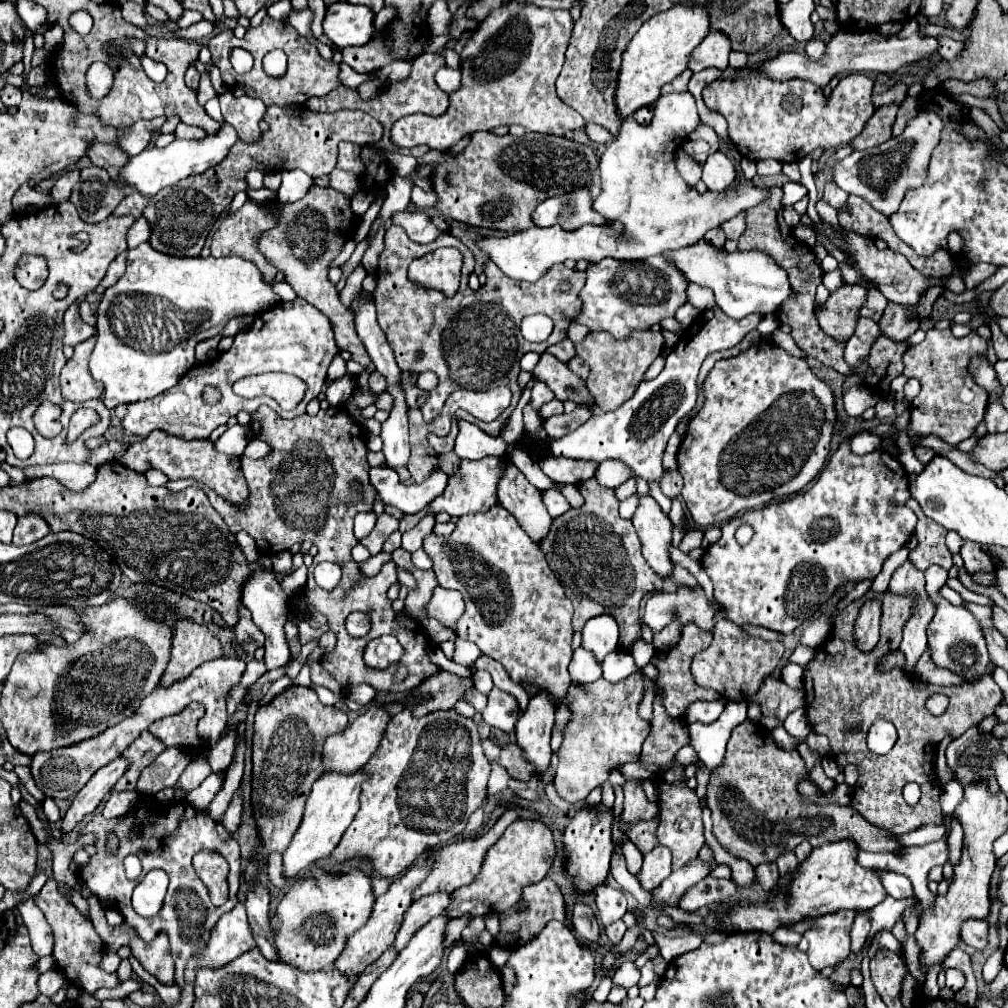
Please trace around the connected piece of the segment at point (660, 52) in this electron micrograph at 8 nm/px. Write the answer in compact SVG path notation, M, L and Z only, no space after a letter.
M673 5L665 13L657 13L637 31L631 39L623 65L619 71L619 87L617 87L617 109L623 117L635 113L639 107L651 105L657 101L659 91L665 83L671 83L679 73L683 73L689 65L691 53L709 33L709 11L707 5Z

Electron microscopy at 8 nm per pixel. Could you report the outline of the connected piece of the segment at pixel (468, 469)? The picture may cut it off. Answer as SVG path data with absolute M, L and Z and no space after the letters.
M483 457L479 461L467 461L463 459L459 465L459 471L455 475L449 477L449 483L445 487L445 491L435 497L425 511L419 511L415 515L405 515L399 523L399 531L405 533L409 529L413 529L427 513L449 513L451 517L461 517L461 515L469 515L469 513L485 513L489 507L497 505L497 483L501 479L501 469L499 469L499 457Z

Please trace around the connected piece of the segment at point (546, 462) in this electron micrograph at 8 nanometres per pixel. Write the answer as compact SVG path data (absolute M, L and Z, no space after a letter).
M547 455L545 459L539 461L541 471L551 477L557 483L573 483L579 485L581 481L587 481L595 475L597 463L593 461L577 461L577 459L565 459L565 457L553 457Z

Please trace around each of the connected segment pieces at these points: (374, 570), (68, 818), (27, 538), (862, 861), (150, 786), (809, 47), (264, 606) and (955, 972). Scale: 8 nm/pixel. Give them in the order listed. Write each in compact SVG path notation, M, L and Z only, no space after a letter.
M381 551L381 553L373 555L369 561L361 563L361 571L363 571L365 575L369 575L369 577L371 577L371 575L377 575L379 569L381 569L381 565L387 563L387 561L391 561L391 555L385 553L385 551Z
M117 757L113 759L109 765L101 767L91 779L89 783L75 795L71 807L67 809L65 817L63 817L63 831L71 831L85 815L93 813L97 809L97 805L101 803L101 799L111 793L113 785L121 779L121 775L125 773L125 769L129 769L129 761L127 757Z
M25 515L19 517L15 533L13 533L13 543L15 545L25 545L25 543L33 543L37 539L43 539L49 533L49 525L37 517L37 515Z
M939 839L935 843L923 845L923 847L905 847L897 855L883 855L883 853L867 853L859 851L859 865L869 869L883 869L883 871L895 871L903 873L911 879L913 887L917 889L917 899L921 901L921 907L925 913L933 913L933 901L935 893L929 891L927 875L933 867L945 865L949 859L949 841Z
M169 747L149 767L141 771L135 789L139 793L157 793L165 787L173 787L189 763L191 763L189 751Z
M812 39L806 44L805 53L811 60L821 59L821 55L825 53L825 41Z
M255 565L249 579L245 581L243 589L241 589L241 601L243 605L253 613L253 621L259 625L259 629L265 633L265 665L267 669L275 669L281 667L289 661L289 643L285 639L285 631L283 625L287 621L287 613L289 613L289 605L287 605L287 593L281 589L275 573L271 569L265 569L263 565Z
M947 969L947 987L953 989L953 991L959 991L963 989L965 985L965 975L959 971L959 969Z

